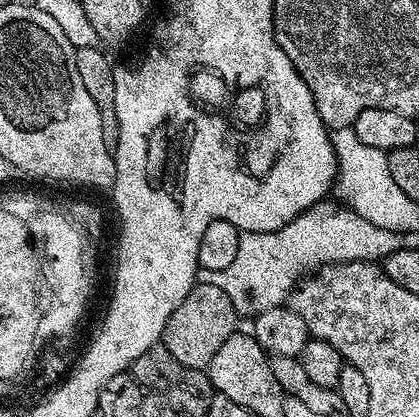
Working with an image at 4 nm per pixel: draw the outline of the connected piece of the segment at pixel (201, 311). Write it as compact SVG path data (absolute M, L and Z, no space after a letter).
M210 281L196 282L185 301L173 309L173 317L169 317L161 341L181 365L206 369L213 361L213 353L217 353L217 349L221 349L221 345L225 345L225 341L236 334L235 315L237 316L237 308L233 301L229 301L229 297L225 297L217 285Z

